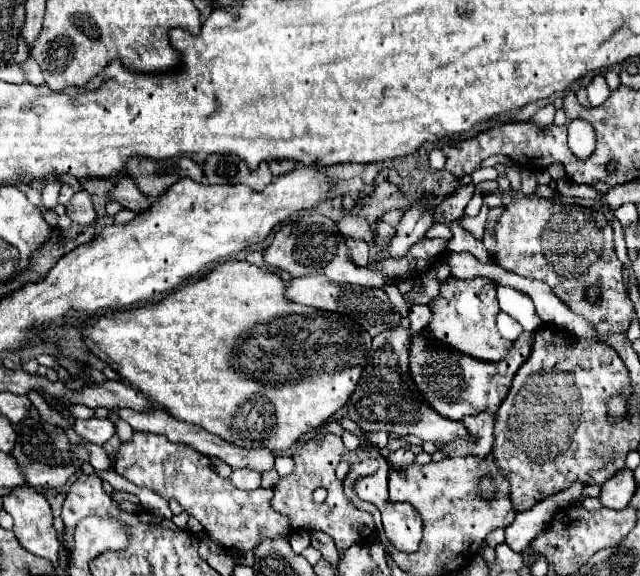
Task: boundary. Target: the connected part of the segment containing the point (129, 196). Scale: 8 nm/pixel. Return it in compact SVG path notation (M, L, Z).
M126 174L118 178L116 188L110 192L110 198L108 198L108 200L118 200L124 208L134 210L136 214L148 210L148 206L150 206L148 196L144 196L144 194L138 190L134 178L130 178L130 176L126 176Z

